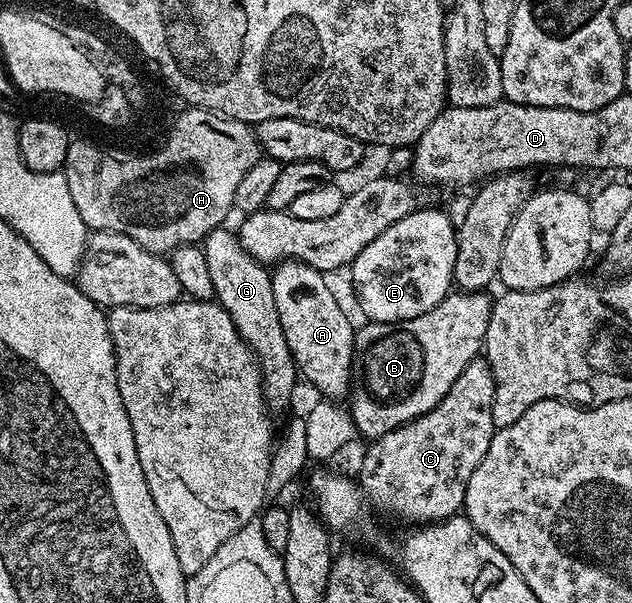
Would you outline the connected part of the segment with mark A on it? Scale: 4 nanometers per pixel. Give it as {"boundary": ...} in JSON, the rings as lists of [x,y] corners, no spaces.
{"boundary":[[[298,261],[282,262],[272,272],[275,289],[275,309],[279,309],[279,325],[283,325],[283,337],[287,337],[287,349],[293,354],[300,378],[318,391],[318,396],[329,401],[341,401],[355,383],[355,351],[353,355],[353,323],[331,288],[325,284],[326,276],[313,267]]]}

